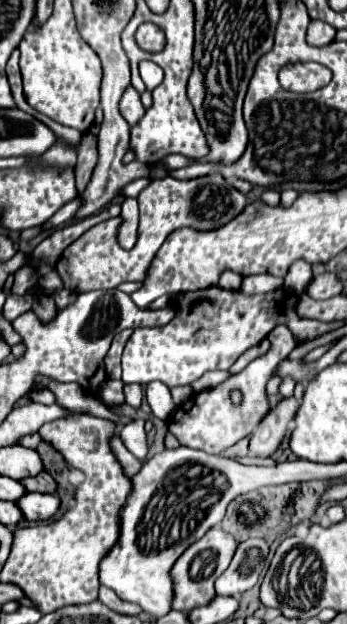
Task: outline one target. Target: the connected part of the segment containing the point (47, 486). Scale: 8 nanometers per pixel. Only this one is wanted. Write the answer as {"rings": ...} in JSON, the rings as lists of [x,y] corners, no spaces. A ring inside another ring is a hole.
{"rings":[[[40,472],[34,478],[24,478],[22,484],[26,486],[28,492],[42,492],[42,494],[56,494],[58,492],[58,484],[54,482],[54,478],[48,472]]]}

